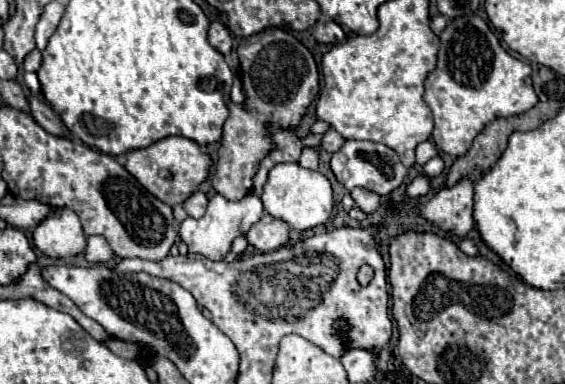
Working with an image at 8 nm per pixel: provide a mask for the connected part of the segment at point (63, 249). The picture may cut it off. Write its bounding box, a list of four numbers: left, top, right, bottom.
[33,207,85,257]

